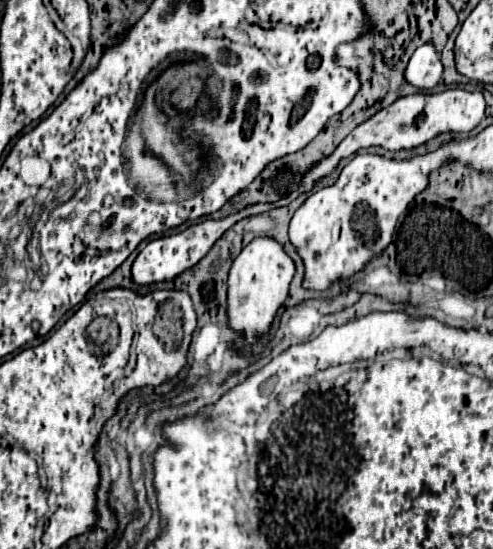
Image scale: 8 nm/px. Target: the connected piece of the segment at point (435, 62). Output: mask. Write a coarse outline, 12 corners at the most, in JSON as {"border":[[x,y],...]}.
{"border":[[421,45],[405,67],[405,81],[433,89],[443,73],[441,55]]}

